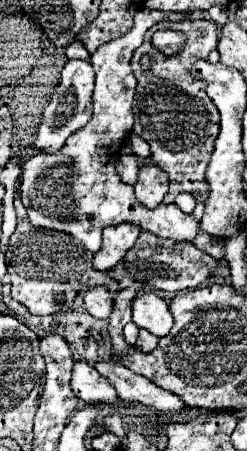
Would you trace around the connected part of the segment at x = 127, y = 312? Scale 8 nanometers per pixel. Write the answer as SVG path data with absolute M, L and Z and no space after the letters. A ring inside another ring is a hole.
M134 282L130 288L114 294L114 310L108 318L108 330L110 330L114 352L118 352L118 354L126 354L130 350L130 346L122 338L122 328L132 320L132 300L138 296L138 292L142 288L144 288L144 284Z

